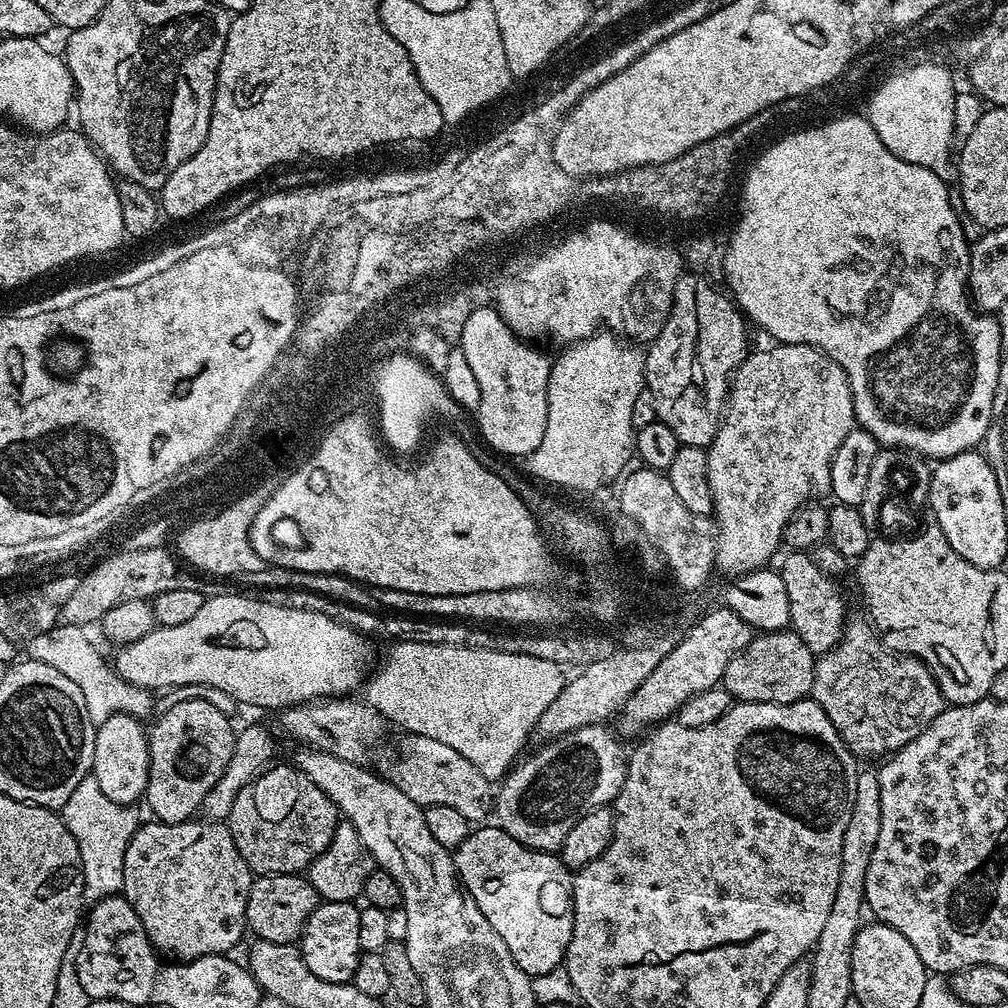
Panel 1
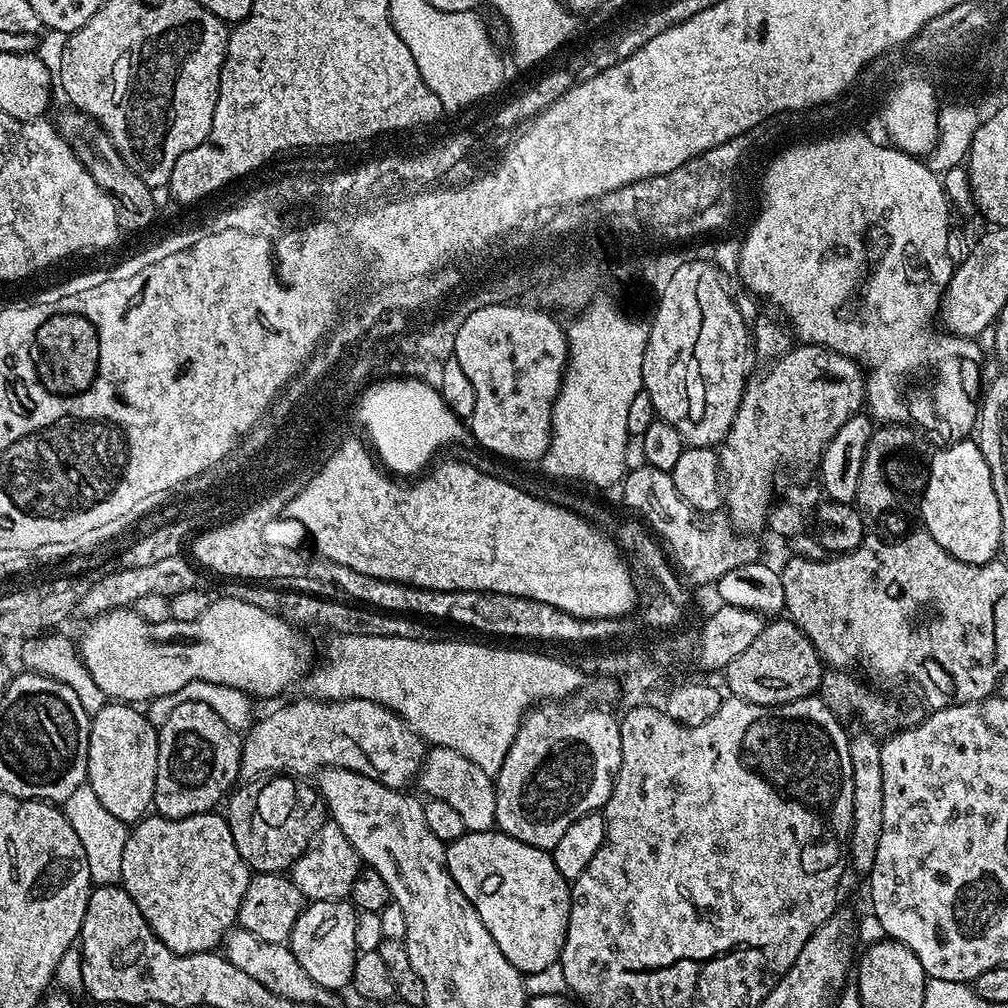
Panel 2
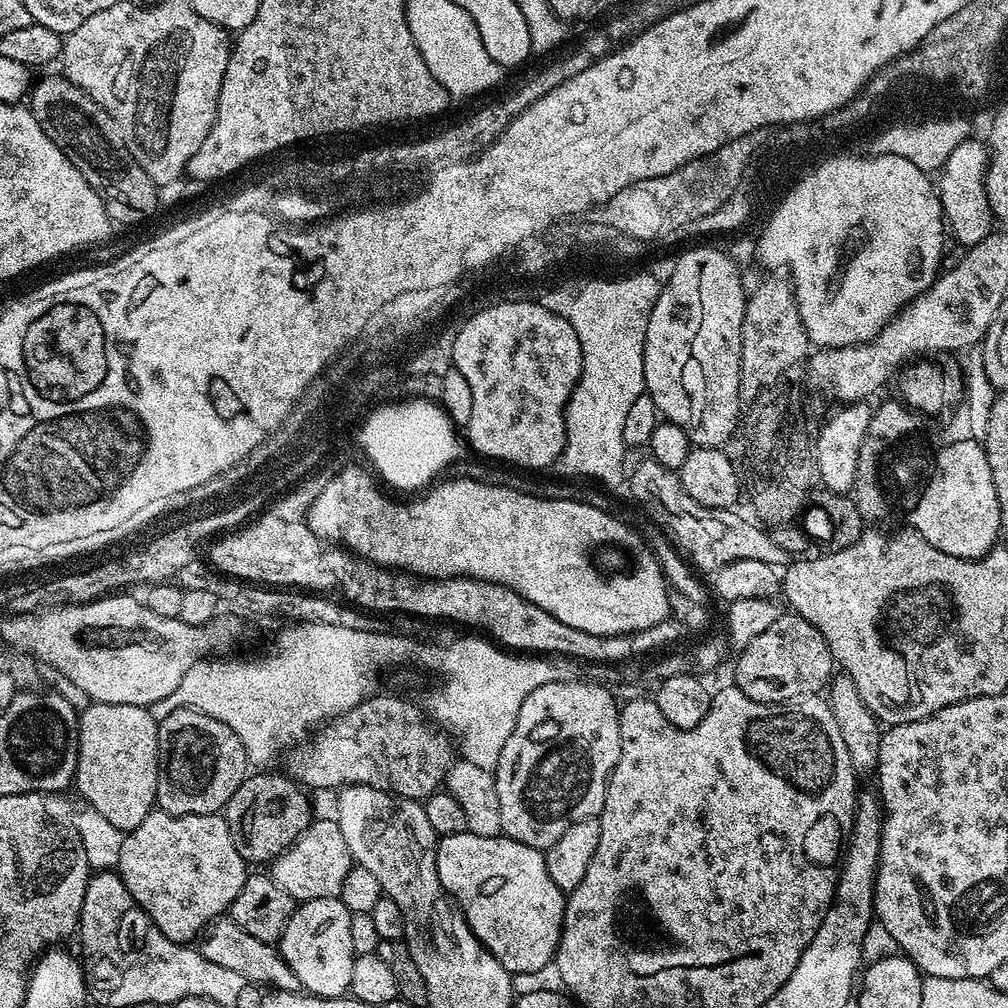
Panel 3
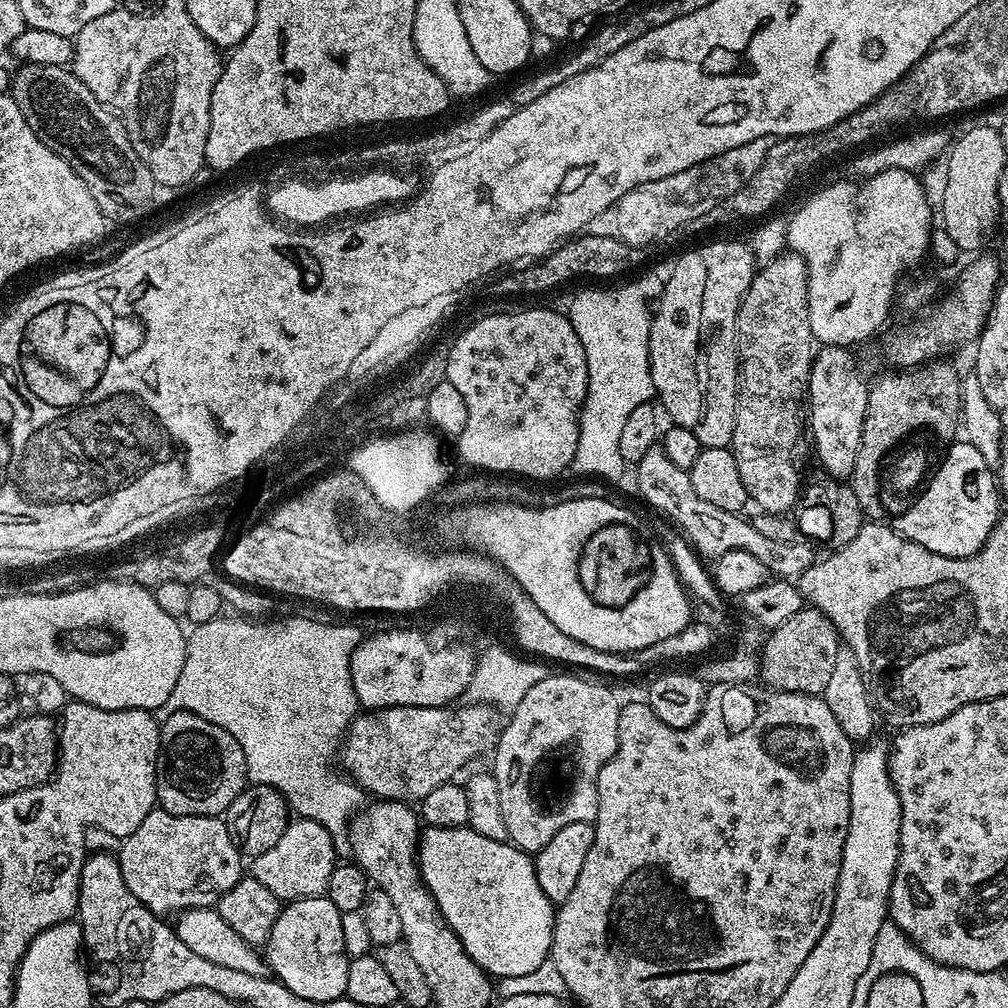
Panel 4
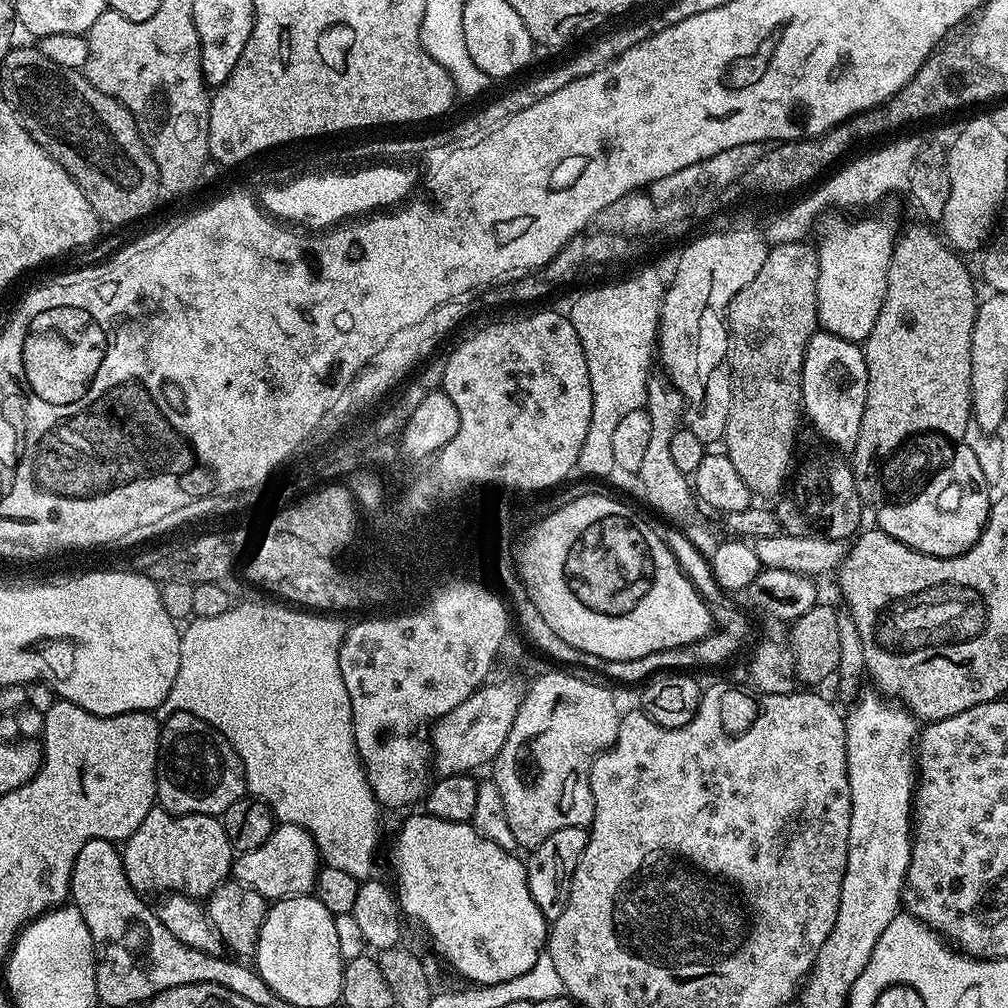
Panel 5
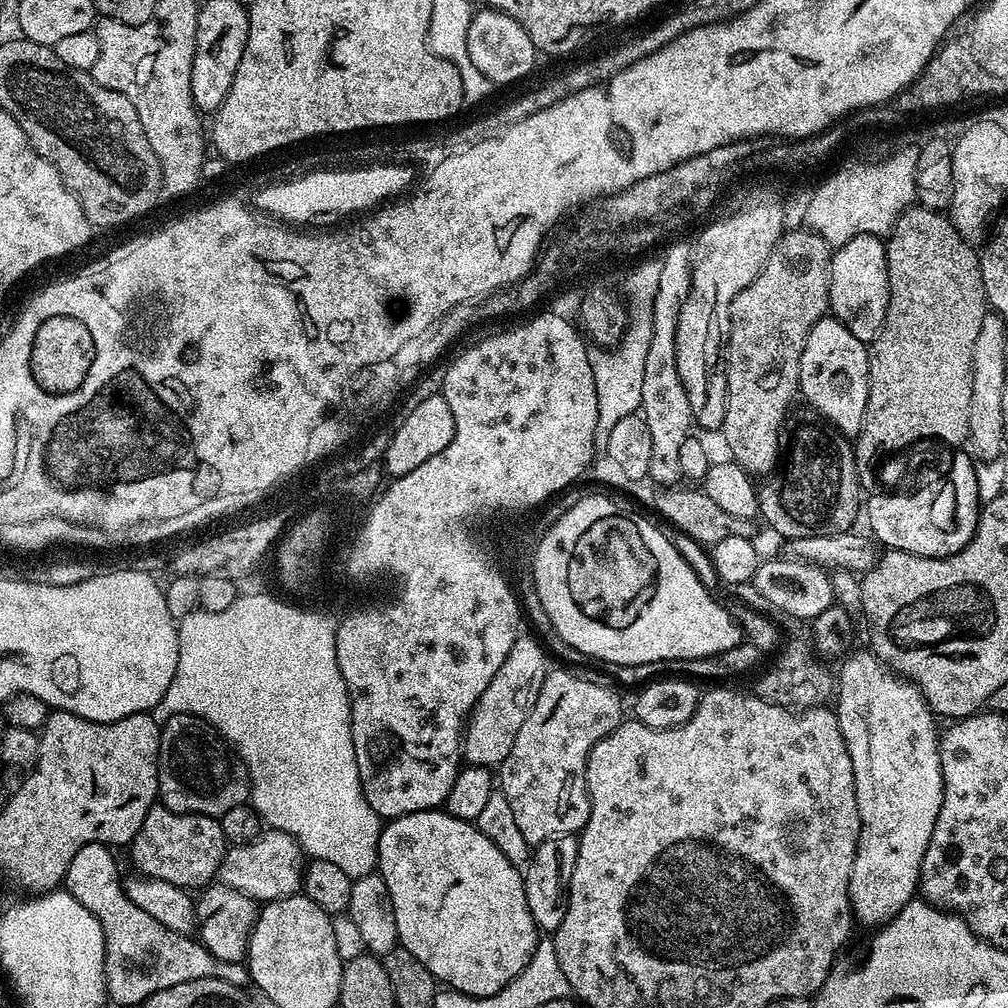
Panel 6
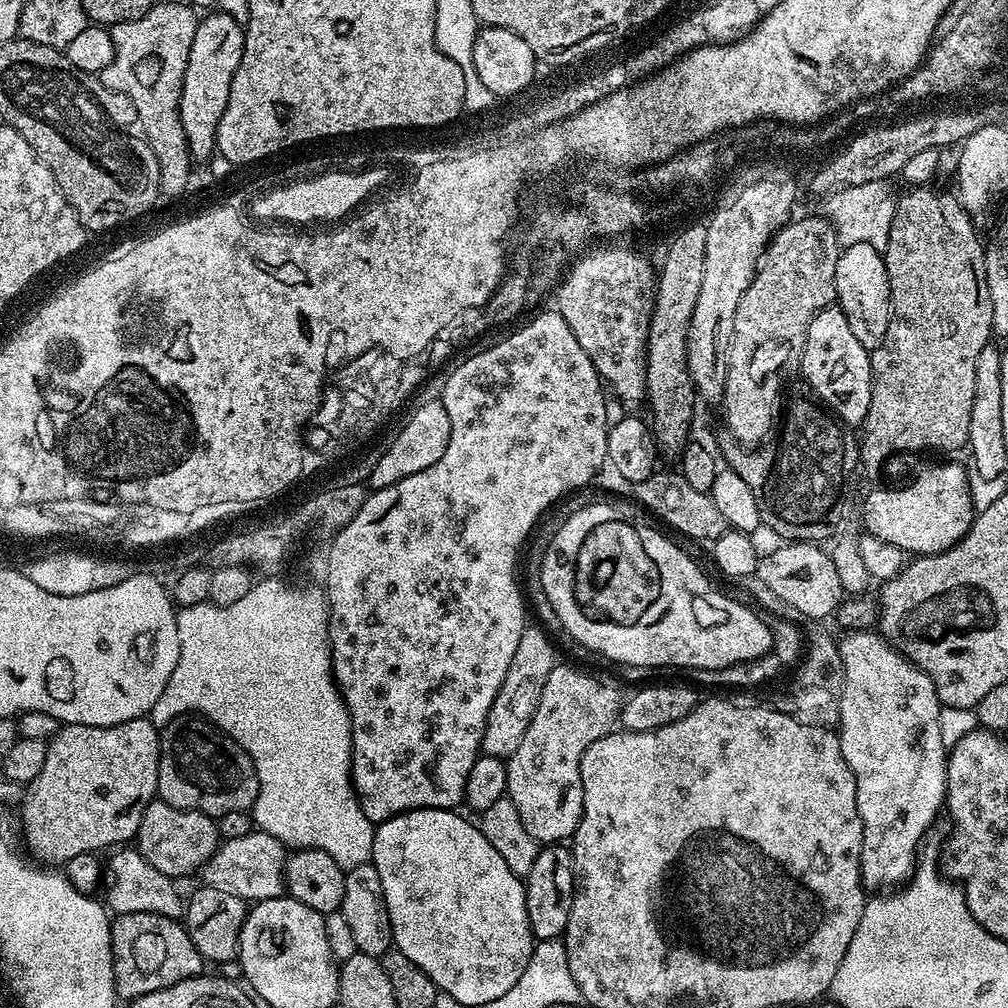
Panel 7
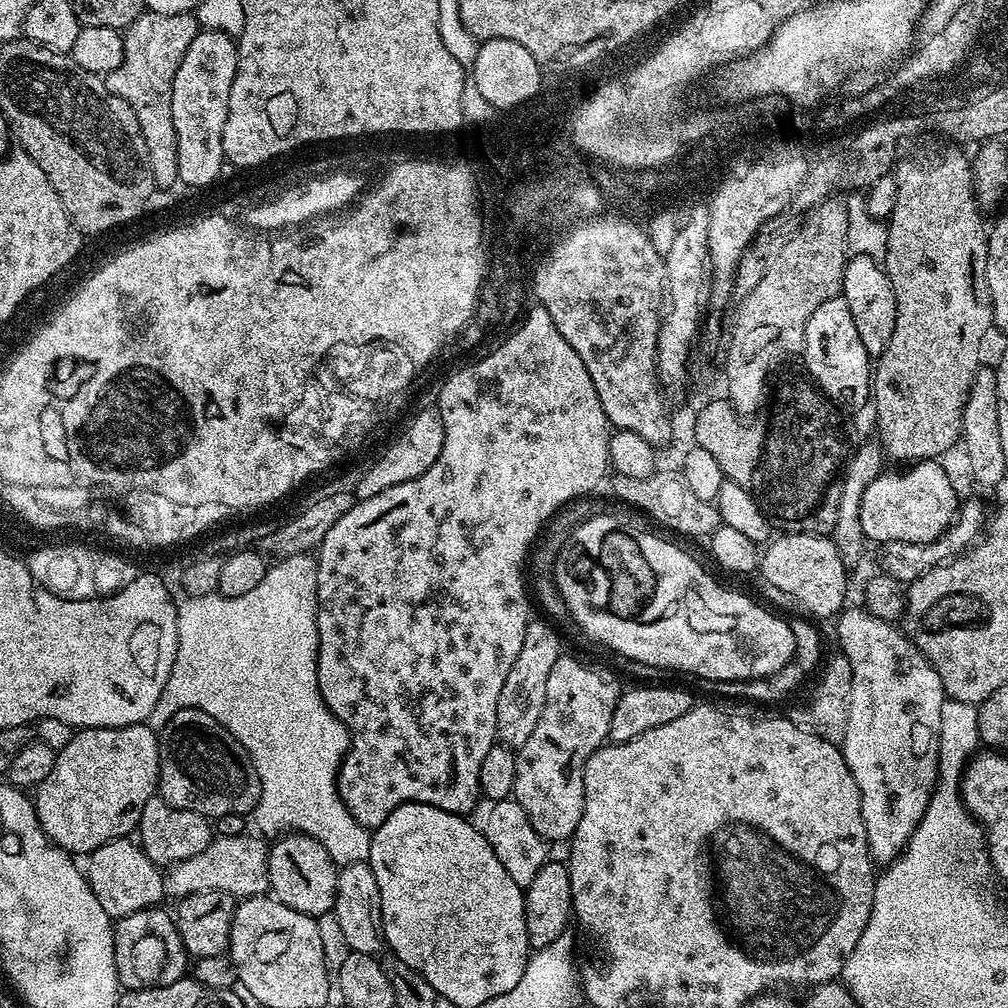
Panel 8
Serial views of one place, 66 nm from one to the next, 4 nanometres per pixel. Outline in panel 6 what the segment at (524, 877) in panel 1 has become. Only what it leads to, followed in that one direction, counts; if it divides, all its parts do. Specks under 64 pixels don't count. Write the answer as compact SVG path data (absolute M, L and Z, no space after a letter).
M433 810L431 812L411 812L405 816L397 816L389 819L387 823L380 829L380 841L378 842L378 874L386 882L386 890L390 890L390 902L394 906L394 926L398 926L398 944L399 947L406 949L410 954L414 954L414 958L418 958L418 962L422 962L422 966L426 966L426 970L430 970L430 974L441 984L447 986L451 991L461 992L467 996L489 996L490 994L498 994L498 990L502 990L504 984L508 984L514 977L522 971L530 962L532 951L538 943L538 929L534 918L530 914L530 906L526 906L526 890L524 889L524 878L521 869L510 862L510 858L506 858L506 854L502 854L502 850L498 850L498 846L494 846L494 842L490 842L490 838L486 838L486 834L482 834L475 823L459 820L448 813L447 810Z

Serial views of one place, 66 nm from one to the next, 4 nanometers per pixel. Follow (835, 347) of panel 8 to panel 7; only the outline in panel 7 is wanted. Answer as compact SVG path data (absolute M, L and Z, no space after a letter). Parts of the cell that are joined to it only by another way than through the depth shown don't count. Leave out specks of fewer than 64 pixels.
M839 306L823 308L810 322L799 375L804 376L805 382L816 391L815 399L827 405L832 415L845 426L863 425L870 410L872 357L869 349L864 348L858 338L854 338L854 330L850 330L850 322Z

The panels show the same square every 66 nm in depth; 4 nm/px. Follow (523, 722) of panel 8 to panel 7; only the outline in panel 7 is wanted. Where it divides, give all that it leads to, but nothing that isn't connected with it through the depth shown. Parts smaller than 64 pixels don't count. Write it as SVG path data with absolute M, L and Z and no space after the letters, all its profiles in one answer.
M525 626L522 638L518 642L518 650L510 661L510 670L506 670L506 678L502 678L502 686L494 698L486 718L486 730L482 752L485 756L507 758L518 750L530 722L534 718L534 710L538 710L538 698L542 698L542 686L546 686L546 678L550 678L550 670L556 667L558 657L552 645L553 637L543 627Z

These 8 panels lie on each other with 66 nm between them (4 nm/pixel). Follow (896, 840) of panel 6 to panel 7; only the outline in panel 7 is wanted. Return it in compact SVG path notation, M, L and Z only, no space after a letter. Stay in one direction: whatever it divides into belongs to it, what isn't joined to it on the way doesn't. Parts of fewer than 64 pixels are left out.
M848 630L839 637L838 640L840 654L842 658L842 674L844 675L844 685L842 686L840 702L840 718L838 723L838 735L842 754L854 774L856 783L856 809L862 818L862 854L860 855L860 881L865 889L880 888L876 890L892 890L903 885L911 877L918 859L918 853L925 843L924 835L928 832L928 827L936 820L936 815L941 815L946 804L948 795L948 752L942 742L942 734L938 730L938 714L941 710L941 702L938 694L934 690L934 682L918 666L914 666L896 648L892 647L879 631L876 630Z

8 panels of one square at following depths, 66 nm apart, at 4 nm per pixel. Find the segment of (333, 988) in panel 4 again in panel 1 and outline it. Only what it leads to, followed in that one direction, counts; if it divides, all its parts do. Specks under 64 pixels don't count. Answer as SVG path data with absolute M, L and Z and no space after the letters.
M329 900L317 903L304 924L298 947L306 966L326 982L349 983L362 955L358 946L360 908L351 900Z

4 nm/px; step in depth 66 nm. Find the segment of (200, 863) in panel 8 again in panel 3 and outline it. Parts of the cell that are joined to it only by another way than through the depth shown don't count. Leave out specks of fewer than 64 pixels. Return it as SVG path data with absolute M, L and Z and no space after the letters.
M316 818L277 860L271 861L270 875L275 884L282 886L282 890L286 890L286 894L290 894L293 900L303 902L314 898L339 896L342 882L346 880L346 874L353 866L353 858L335 819Z

